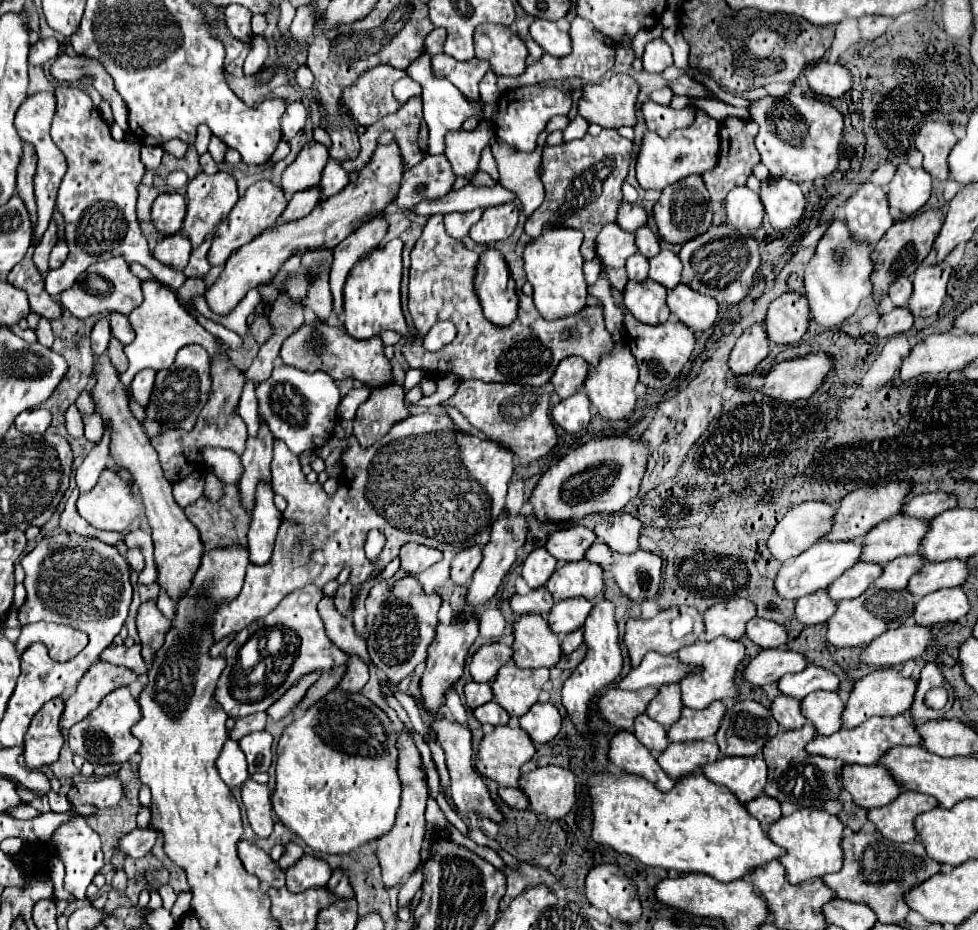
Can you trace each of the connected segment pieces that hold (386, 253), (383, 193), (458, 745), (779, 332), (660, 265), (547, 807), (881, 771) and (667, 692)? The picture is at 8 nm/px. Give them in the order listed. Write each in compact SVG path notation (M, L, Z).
M392 239L384 247L378 247L364 261L358 261L344 285L344 327L354 339L376 337L384 329L392 329L404 337L410 335L402 313L400 281L402 281L402 241Z
M396 143L378 145L372 155L372 161L360 171L356 183L346 185L340 193L336 193L328 201L320 203L310 215L306 215L298 221L290 221L290 223L266 229L266 231L262 231L262 235L258 235L246 247L240 247L238 251L234 251L234 255L230 255L230 259L224 267L224 271L216 279L216 283L206 291L206 301L208 301L210 311L216 315L228 315L244 299L244 295L250 289L258 287L260 283L270 283L276 277L282 263L290 255L304 253L310 249L320 249L320 247L336 247L350 233L354 233L362 223L366 223L372 217L376 217L378 213L382 213L386 209L386 205L390 201L394 201L398 187L400 187L402 173L404 173L404 167L402 167L402 159L398 155L398 145Z
M438 719L436 723L432 723L432 729L438 737L438 743L442 745L444 753L446 753L446 765L450 771L450 793L452 793L452 801L456 805L456 811L462 819L466 819L470 813L482 815L494 823L504 823L504 815L502 811L496 807L488 785L484 783L484 777L478 773L478 769L474 767L474 749L472 749L472 733L468 727L462 727L460 723L454 723L450 719Z
M786 293L778 297L766 315L766 337L778 345L790 345L802 339L808 329L810 311L806 297L798 293Z
M668 249L660 251L660 255L650 259L650 279L658 281L666 289L674 289L680 283L680 271L682 263L678 255L674 255Z
M536 767L520 779L520 789L530 797L530 807L538 813L546 813L550 819L562 819L576 803L576 777L570 769L564 767Z
M846 765L842 769L842 781L854 803L864 809L882 807L904 791L884 765Z
M678 685L660 687L660 693L658 693L656 699L650 701L650 707L646 709L646 715L668 729L670 725L674 725L680 719L682 707L684 707L684 703L682 703L682 693L680 693Z

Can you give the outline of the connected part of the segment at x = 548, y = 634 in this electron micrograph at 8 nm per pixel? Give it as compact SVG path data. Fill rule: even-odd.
M522 615L514 623L514 661L522 669L556 667L562 657L560 639L542 615Z

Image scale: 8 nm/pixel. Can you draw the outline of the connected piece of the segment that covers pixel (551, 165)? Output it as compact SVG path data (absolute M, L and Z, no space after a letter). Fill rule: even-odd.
M602 129L600 135L584 135L582 139L568 141L556 147L546 145L542 151L546 189L544 203L526 221L526 235L536 239L546 225L572 227L584 233L582 255L586 261L596 257L596 235L606 223L616 221L618 207L622 203L622 183L628 175L632 159L632 141L618 135L614 129Z

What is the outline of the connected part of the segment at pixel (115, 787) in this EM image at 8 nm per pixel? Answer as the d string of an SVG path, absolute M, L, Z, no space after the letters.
M102 777L98 781L80 781L68 791L68 801L72 805L92 803L98 809L114 807L124 795L124 787L116 777Z

